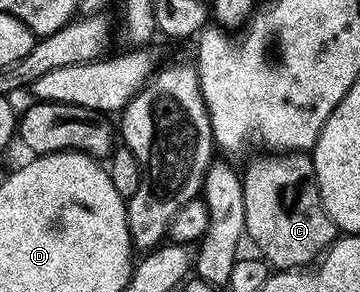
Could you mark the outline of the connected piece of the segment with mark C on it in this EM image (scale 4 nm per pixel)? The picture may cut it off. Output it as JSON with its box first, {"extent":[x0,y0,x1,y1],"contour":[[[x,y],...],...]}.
{"extent":[242,151,338,270],"contour":[[[304,151],[256,157],[242,169],[244,231],[273,270],[303,269],[320,260],[338,236],[320,198],[311,156]]]}

